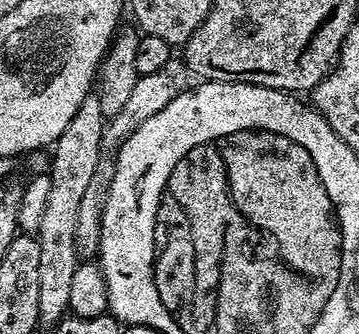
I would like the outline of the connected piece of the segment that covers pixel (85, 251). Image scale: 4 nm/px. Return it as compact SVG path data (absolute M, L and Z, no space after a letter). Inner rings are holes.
M174 56L158 72L140 75L140 79L134 84L134 89L130 92L130 97L122 110L117 115L109 117L104 123L102 132L102 144L100 145L100 159L98 164L94 164L94 176L90 184L86 187L86 193L82 196L82 204L78 204L78 217L74 228L74 252L80 262L91 262L100 253L100 240L102 238L102 208L106 204L106 196L110 188L110 180L114 180L114 168L116 167L116 154L120 151L120 145L124 143L130 135L150 116L162 112L174 96L181 94L183 90L189 89L190 71L179 57Z

